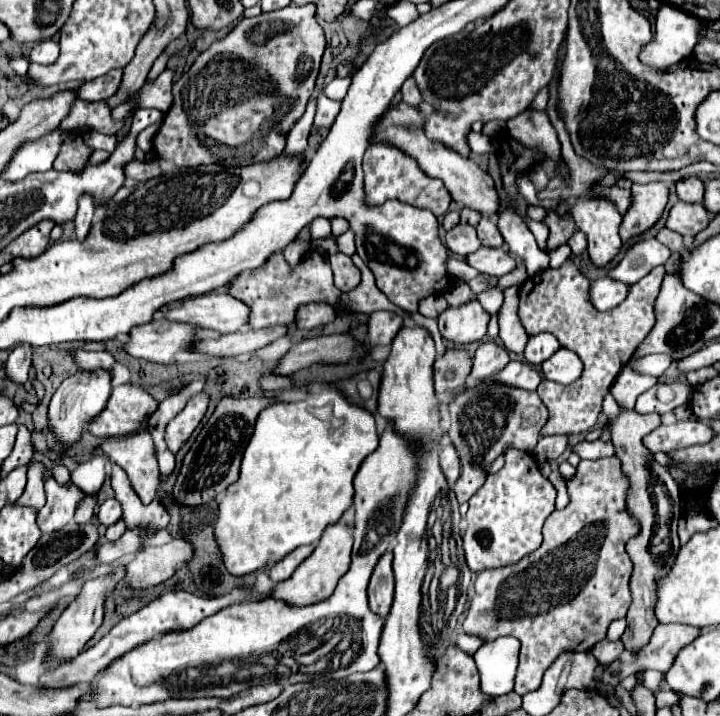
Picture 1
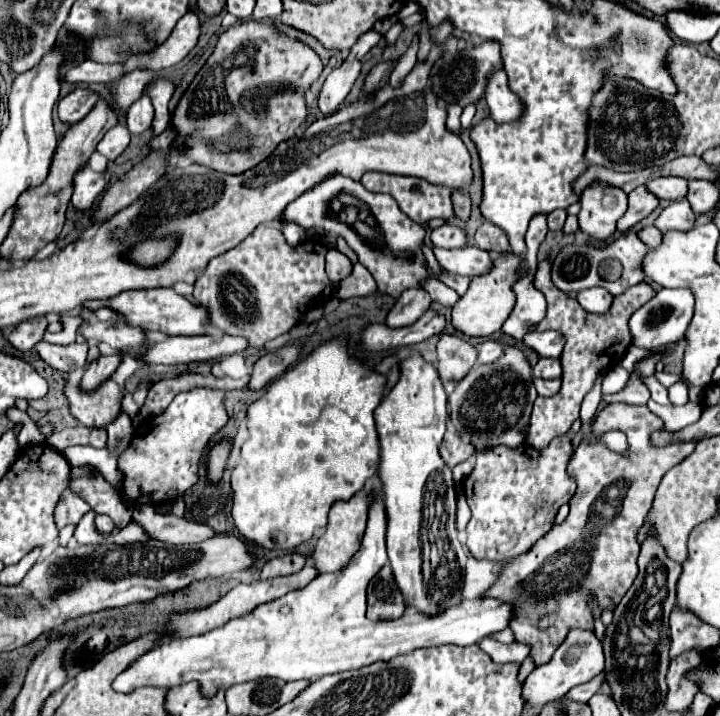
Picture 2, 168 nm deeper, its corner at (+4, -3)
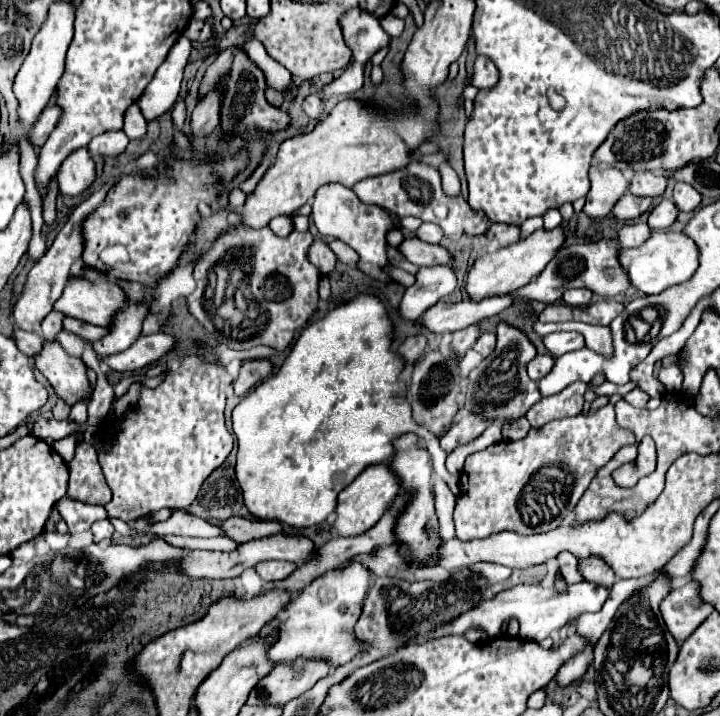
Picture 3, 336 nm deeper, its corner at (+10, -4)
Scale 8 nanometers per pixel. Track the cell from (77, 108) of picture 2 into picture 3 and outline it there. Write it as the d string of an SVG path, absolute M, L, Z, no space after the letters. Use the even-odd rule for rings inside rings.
M49 106L45 108L43 116L39 116L37 124L33 126L33 132L31 132L31 142L33 146L43 146L45 140L49 138L49 134L53 132L53 128L57 126L59 118L61 118L61 108L59 106Z

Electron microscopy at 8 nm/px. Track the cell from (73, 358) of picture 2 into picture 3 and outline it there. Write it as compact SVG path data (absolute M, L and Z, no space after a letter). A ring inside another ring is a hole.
M15 330L15 342L23 354L27 354L29 358L35 358L43 350L45 338L41 338L39 334L33 334L33 332Z

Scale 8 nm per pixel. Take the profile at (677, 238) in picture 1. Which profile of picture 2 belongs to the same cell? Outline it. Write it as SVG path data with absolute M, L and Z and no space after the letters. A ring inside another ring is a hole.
M645 227L645 229L641 229L639 233L637 233L637 237L649 247L649 249L655 249L655 247L659 247L659 243L663 241L663 233L657 229L657 227Z

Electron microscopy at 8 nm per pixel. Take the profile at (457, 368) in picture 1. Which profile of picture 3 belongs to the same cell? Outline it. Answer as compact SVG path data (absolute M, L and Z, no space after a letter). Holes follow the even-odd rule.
M469 326L469 328L463 328L463 330L457 330L453 332L453 340L451 340L451 350L461 358L465 356L465 352L475 344L475 340L479 338L479 328L477 326Z

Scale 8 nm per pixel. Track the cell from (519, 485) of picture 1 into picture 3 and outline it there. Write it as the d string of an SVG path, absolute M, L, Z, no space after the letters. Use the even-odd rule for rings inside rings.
M607 404L595 414L553 420L541 430L531 428L519 442L503 440L469 454L455 506L457 538L463 542L485 540L503 530L531 536L557 528L573 512L595 472L629 442L633 442L633 434L617 428L613 404Z

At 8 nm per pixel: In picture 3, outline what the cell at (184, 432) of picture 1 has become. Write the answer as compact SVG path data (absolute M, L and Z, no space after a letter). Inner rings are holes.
M187 356L175 372L169 372L165 382L157 388L143 388L139 402L125 412L123 418L101 424L103 438L113 440L113 452L99 456L105 480L113 492L105 510L109 516L123 522L149 516L161 508L187 508L199 494L205 478L223 464L233 448L233 436L225 428L225 394L221 384L231 382L223 366L215 364L211 356Z

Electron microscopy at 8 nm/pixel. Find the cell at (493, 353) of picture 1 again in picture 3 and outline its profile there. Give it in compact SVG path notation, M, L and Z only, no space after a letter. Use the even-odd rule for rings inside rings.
M489 332L481 334L481 336L477 338L477 342L475 342L473 350L475 350L475 352L479 352L483 358L485 358L485 356L489 356L489 354L495 350L495 334L489 334Z

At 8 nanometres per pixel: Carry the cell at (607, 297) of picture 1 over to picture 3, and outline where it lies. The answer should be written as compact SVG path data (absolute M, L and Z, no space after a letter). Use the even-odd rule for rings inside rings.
M571 288L563 294L563 300L569 306L587 306L593 298L593 292L589 292L587 288Z

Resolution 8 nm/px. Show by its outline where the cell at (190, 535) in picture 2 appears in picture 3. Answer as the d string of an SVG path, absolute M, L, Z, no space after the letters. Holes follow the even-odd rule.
M237 516L225 520L217 526L223 530L223 534L227 538L231 538L237 544L247 542L251 538L263 538L263 536L281 532L281 524L277 524L277 522L255 522L255 520L245 520L245 518L237 518Z

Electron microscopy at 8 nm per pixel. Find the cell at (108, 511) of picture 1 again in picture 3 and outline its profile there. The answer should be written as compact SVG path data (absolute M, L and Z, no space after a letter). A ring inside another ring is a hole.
M97 520L97 522L93 522L91 532L93 532L93 536L95 536L95 542L103 542L103 540L111 538L113 526L111 526L109 520Z

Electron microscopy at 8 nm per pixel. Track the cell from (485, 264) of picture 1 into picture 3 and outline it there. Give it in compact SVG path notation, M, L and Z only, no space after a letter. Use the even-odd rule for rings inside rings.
M407 238L399 250L405 254L409 262L415 266L439 266L439 264L451 264L453 256L447 248L439 244L427 244L417 238Z

